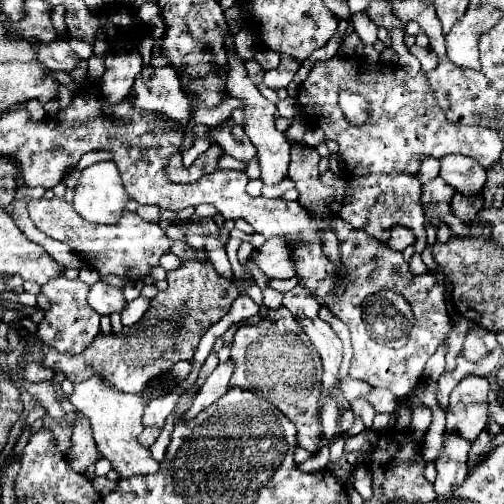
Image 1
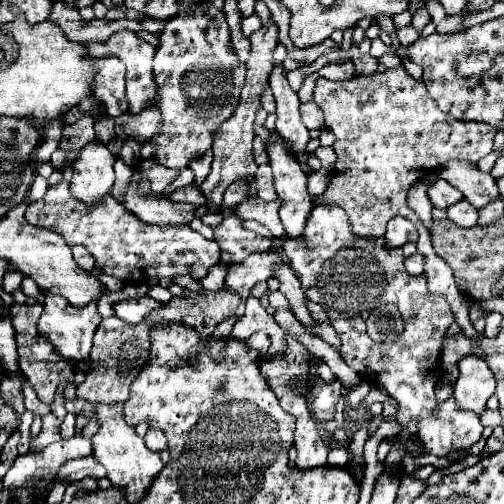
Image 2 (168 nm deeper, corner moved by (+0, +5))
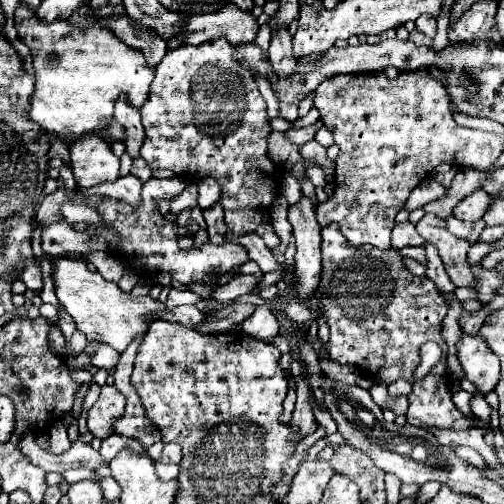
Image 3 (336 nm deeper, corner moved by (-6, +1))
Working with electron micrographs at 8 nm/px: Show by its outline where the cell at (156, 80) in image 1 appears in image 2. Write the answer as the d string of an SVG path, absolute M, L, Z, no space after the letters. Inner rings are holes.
M117 31L105 43L87 43L93 55L101 51L121 57L127 67L127 101L129 113L137 115L143 111L149 99L155 97L157 85L153 81L153 45L143 41L133 31Z

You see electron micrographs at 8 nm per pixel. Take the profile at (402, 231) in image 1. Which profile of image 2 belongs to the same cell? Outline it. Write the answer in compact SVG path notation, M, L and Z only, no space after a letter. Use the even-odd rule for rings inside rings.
M393 217L387 225L387 233L385 233L385 241L389 245L389 249L395 249L395 247L403 247L405 243L409 241L417 241L417 229L415 225L405 219L405 217Z

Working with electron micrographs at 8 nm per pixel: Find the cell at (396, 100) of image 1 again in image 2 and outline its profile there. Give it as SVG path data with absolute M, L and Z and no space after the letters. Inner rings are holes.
M403 67L373 75L355 75L349 81L333 83L317 79L313 101L325 113L325 127L335 133L335 171L325 195L315 205L339 205L349 215L351 233L357 237L383 237L389 217L401 215L415 223L419 238L417 252L425 257L425 277L431 293L447 297L449 305L461 301L451 269L433 251L429 231L407 207L407 191L413 183L445 165L445 161L479 161L493 151L495 129L485 123L457 121L437 109L425 83L415 81Z

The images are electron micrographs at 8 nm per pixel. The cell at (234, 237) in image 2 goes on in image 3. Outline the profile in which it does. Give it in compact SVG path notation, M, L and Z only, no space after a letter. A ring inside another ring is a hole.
M225 35L201 43L201 45L181 45L167 51L163 61L155 69L155 79L151 83L149 99L141 107L145 143L141 147L141 157L151 169L171 169L179 177L203 179L213 177L221 185L221 205L225 209L225 241L237 243L245 233L257 233L265 239L269 249L279 247L279 237L271 227L269 207L279 193L281 167L275 165L267 155L267 135L271 133L265 101L251 77L239 61L233 57L235 47Z

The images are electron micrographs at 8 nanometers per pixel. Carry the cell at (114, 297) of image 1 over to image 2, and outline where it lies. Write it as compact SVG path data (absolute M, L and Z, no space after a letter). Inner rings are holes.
M141 297L141 299L131 299L131 301L121 301L113 309L121 321L125 321L127 325L137 325L157 307L161 307L161 303L157 303L155 299Z

